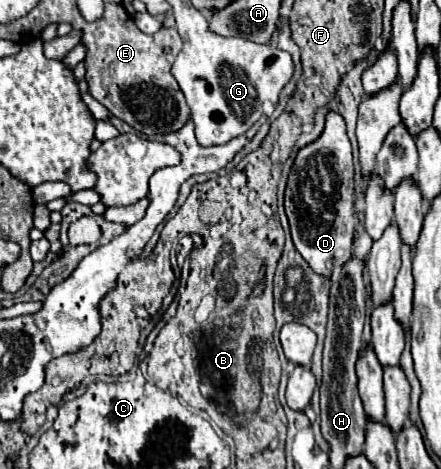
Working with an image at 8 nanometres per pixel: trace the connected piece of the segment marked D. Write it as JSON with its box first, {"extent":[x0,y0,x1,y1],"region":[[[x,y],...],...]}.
{"extent":[285,111,357,277],"region":[[[329,111],[323,135],[297,153],[285,189],[285,211],[295,249],[313,271],[327,277],[335,267],[349,261],[353,249],[353,229],[357,223],[353,217],[353,171],[345,121],[339,113]]]}

